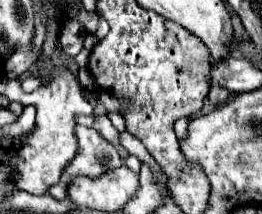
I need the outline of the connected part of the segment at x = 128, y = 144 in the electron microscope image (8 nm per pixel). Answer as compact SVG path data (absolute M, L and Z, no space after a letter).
M121 132L121 134L119 134L119 144L121 144L129 154L137 156L141 162L151 164L151 168L155 168L155 172L159 174L159 182L163 182L163 186L167 186L167 178L163 178L159 166L155 166L155 160L147 154L147 148L145 148L135 136L131 136L131 134L127 134L127 132Z

